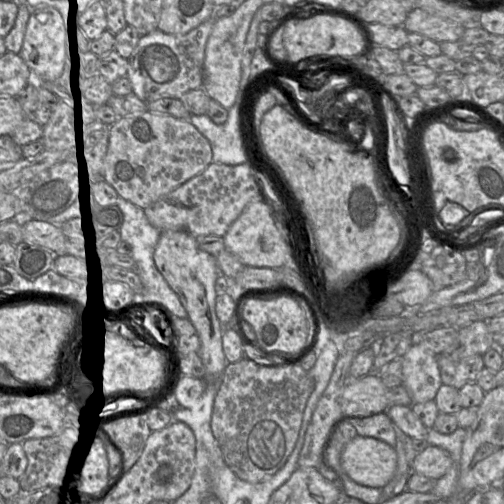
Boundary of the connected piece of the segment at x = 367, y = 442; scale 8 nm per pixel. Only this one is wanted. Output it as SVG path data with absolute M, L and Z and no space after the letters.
M357 435L344 447L341 464L357 484L383 488L395 475L397 452L381 440Z

